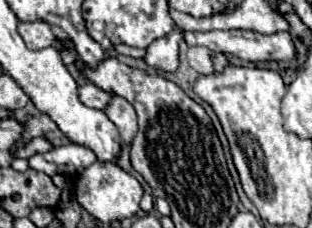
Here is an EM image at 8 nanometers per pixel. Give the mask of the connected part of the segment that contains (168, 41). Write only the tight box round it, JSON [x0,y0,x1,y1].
[143,29,183,71]

